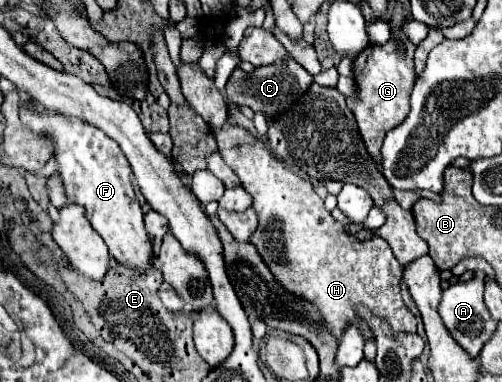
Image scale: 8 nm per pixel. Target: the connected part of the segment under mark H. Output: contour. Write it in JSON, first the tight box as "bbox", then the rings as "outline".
{"bbox":[214,122,416,340],"outline":[[[226,122],[214,136],[222,158],[226,158],[254,200],[252,208],[258,216],[258,228],[250,236],[250,242],[286,292],[314,304],[326,328],[336,338],[354,324],[360,328],[364,340],[374,340],[372,328],[356,312],[358,306],[366,306],[374,316],[386,320],[394,334],[416,332],[416,318],[404,306],[398,288],[402,282],[402,264],[394,258],[386,240],[372,238],[370,242],[358,242],[354,236],[348,236],[344,224],[336,222],[324,208],[324,200],[316,194],[314,186],[284,168],[284,164],[242,126]]]}

